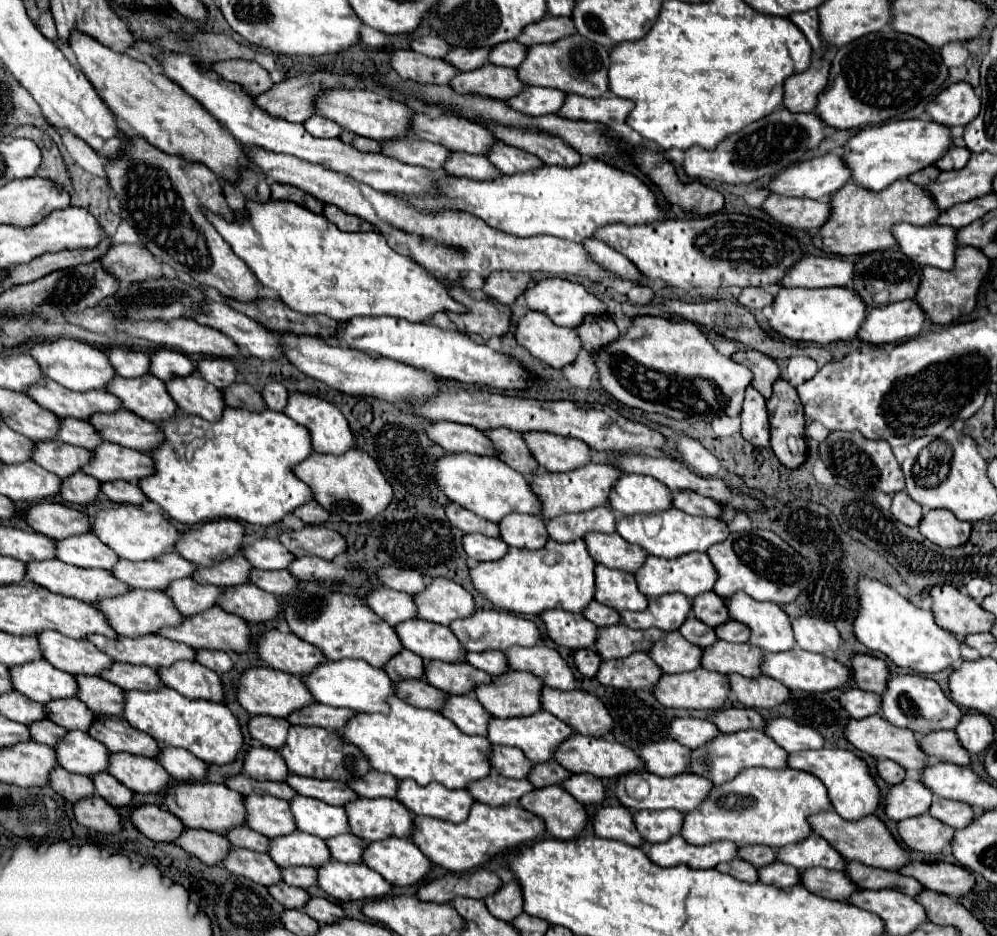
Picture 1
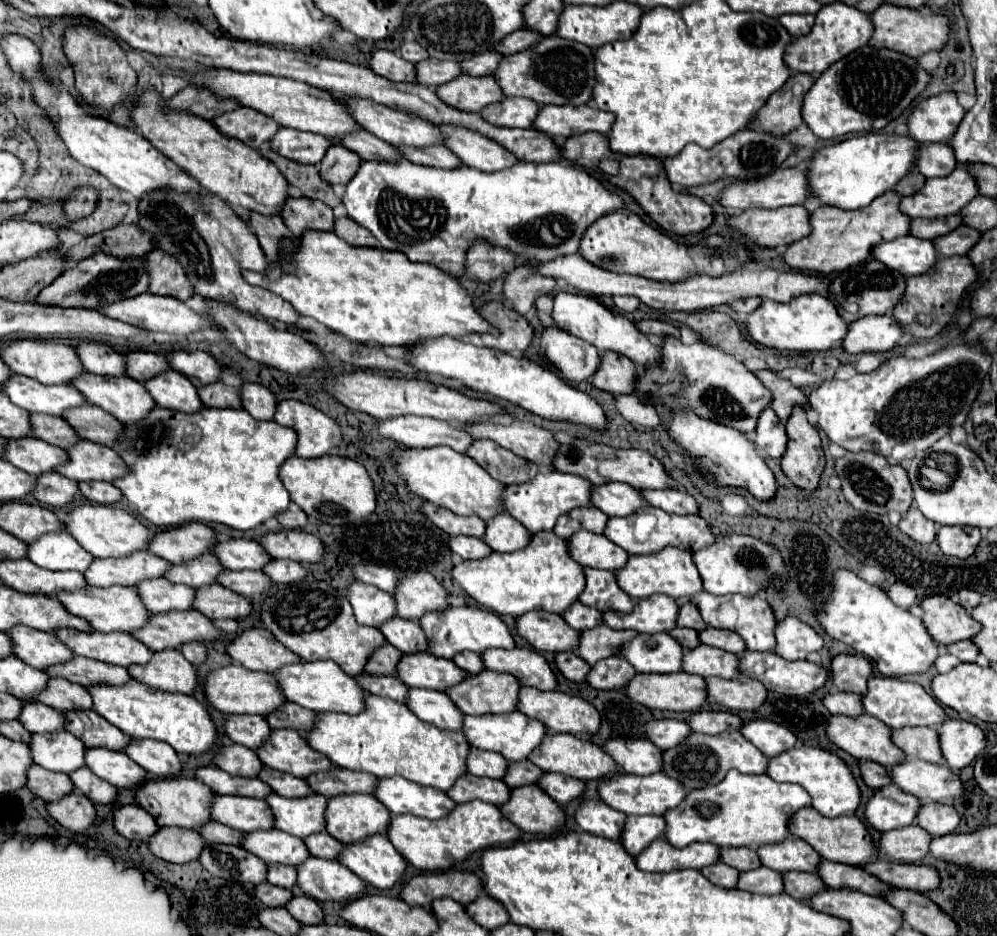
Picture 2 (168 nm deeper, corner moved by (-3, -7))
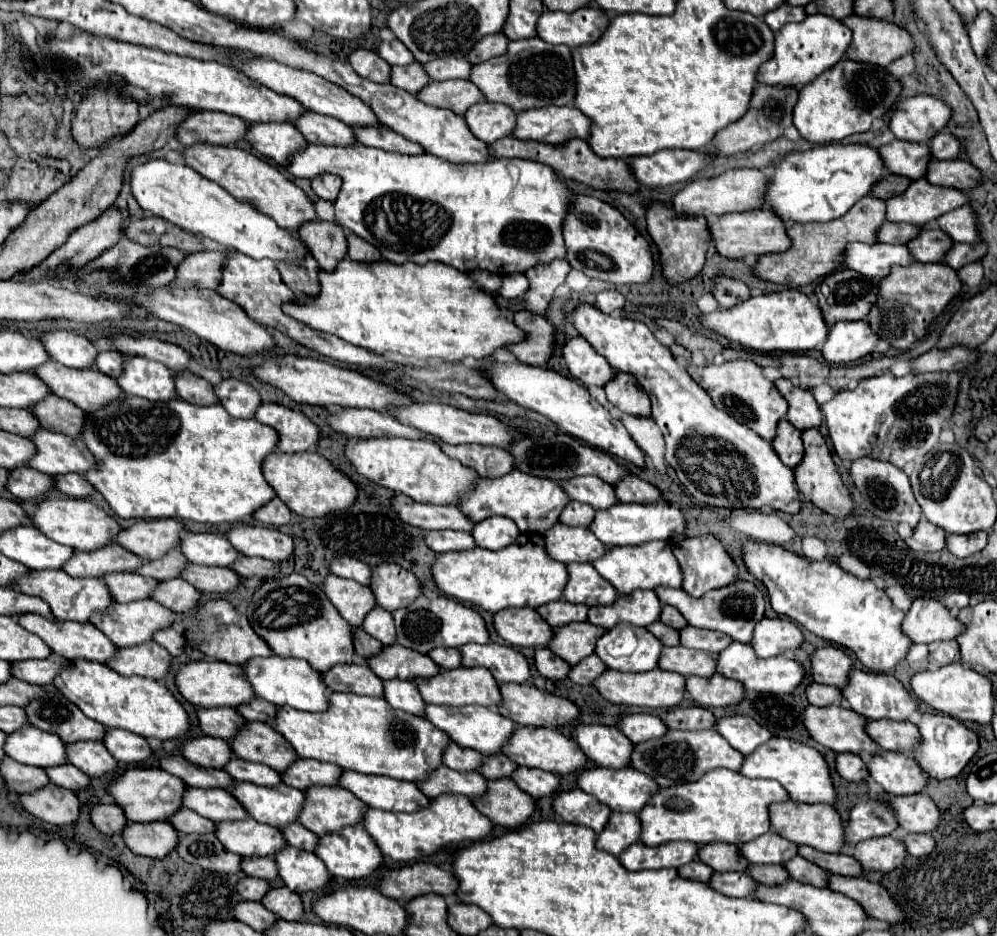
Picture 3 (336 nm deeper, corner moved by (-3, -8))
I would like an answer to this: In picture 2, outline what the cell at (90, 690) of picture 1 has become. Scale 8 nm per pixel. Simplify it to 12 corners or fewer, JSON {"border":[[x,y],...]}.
{"border":[[54,678],[38,702],[58,710],[90,710],[84,686]]}

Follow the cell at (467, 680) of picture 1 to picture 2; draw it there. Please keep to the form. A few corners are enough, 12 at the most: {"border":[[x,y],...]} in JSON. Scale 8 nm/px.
{"border":[[402,656],[396,674],[410,688],[440,692],[468,678],[452,660]]}

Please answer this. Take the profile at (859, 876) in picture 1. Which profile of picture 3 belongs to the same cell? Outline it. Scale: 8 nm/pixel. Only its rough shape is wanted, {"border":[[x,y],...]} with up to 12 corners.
{"border":[[798,855],[784,869],[792,879],[826,887],[826,873]]}

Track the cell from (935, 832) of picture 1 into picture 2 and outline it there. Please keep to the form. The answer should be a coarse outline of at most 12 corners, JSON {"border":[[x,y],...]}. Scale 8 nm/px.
{"border":[[920,826],[884,832],[878,852],[914,864],[930,852]]}

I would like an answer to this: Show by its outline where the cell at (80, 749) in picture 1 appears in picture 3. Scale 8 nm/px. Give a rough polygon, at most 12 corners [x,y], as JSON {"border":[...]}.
{"border":[[30,725],[6,737],[4,753],[18,763],[66,763],[64,743]]}

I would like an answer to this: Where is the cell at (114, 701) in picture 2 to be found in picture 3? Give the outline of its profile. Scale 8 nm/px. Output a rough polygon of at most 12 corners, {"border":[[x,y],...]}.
{"border":[[68,659],[54,687],[86,717],[160,741],[188,715],[148,677]]}

